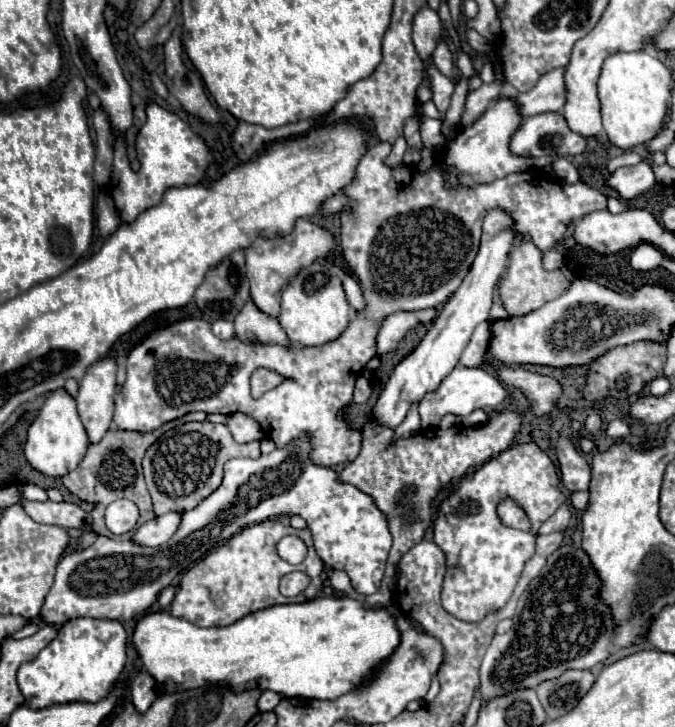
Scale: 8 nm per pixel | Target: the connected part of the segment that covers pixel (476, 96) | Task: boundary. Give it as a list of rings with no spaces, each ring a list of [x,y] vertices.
[[[494,80],[492,84],[482,84],[476,90],[470,90],[464,102],[464,112],[462,112],[462,126],[470,126],[474,124],[474,120],[478,120],[482,116],[482,112],[500,96],[500,88],[502,84],[498,80]]]

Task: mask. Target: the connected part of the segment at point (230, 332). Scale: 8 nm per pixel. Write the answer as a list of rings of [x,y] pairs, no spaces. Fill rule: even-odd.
[[[216,320],[216,322],[212,322],[212,330],[222,340],[228,340],[230,336],[234,336],[234,324],[228,322],[228,320]]]

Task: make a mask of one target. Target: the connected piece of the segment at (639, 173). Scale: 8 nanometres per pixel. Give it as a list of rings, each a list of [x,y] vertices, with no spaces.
[[[638,164],[638,166],[628,166],[628,168],[618,168],[614,174],[608,176],[606,186],[616,190],[622,198],[630,200],[646,190],[650,190],[656,184],[654,174],[648,164]]]

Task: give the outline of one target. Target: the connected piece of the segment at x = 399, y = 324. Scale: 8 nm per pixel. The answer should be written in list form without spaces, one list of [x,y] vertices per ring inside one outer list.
[[[426,308],[426,310],[414,310],[414,312],[396,312],[390,314],[378,334],[378,354],[384,354],[388,350],[394,350],[396,344],[402,340],[402,336],[414,328],[416,324],[426,324],[432,322],[436,317],[435,308]]]

